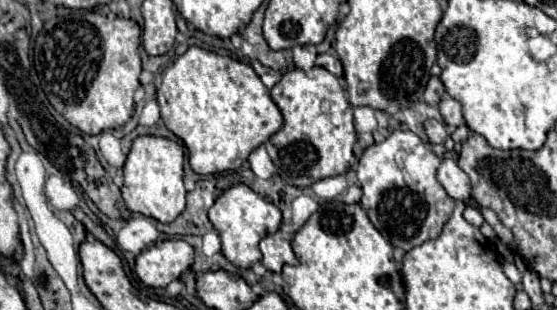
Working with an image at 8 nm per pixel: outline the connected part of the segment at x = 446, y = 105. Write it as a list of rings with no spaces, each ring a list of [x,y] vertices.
[[[444,95],[442,101],[438,103],[438,109],[440,109],[440,115],[444,119],[444,123],[450,127],[450,129],[456,129],[458,125],[464,123],[464,117],[462,117],[462,105],[452,99],[450,95]]]

